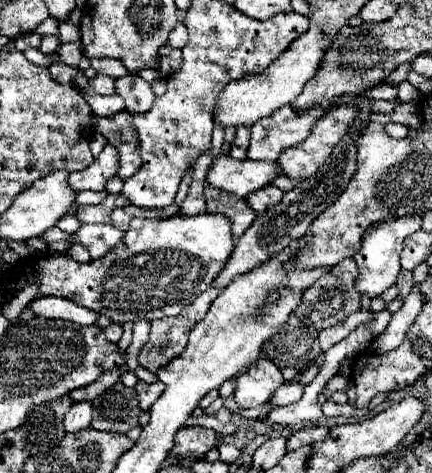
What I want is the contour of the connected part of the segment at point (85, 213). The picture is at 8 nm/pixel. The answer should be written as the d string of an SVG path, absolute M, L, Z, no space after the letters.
M118 193L118 195L108 195L102 203L98 205L80 205L78 211L76 211L76 217L82 221L82 223L110 223L110 213L116 209L116 207L122 207L122 205L128 205L130 201Z

